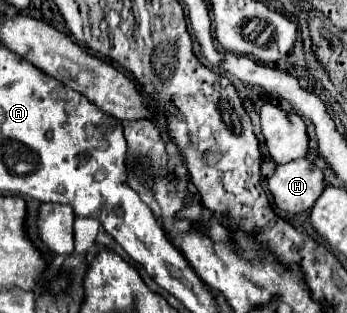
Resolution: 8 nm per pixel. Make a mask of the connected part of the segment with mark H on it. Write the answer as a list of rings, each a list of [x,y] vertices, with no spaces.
[[[307,157],[279,165],[269,179],[275,205],[287,213],[303,213],[315,205],[325,189],[323,171]]]

